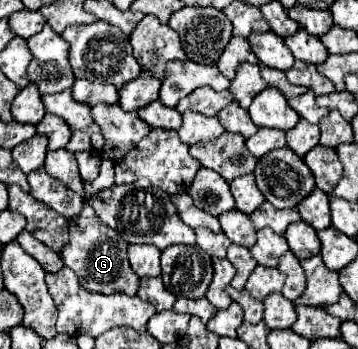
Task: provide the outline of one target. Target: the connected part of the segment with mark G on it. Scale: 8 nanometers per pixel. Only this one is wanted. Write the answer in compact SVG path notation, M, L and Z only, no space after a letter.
M86 202L80 214L68 220L68 226L70 226L70 242L62 248L60 256L64 264L74 270L80 284L100 294L116 294L116 292L124 292L128 296L136 294L140 278L130 268L128 254L126 254L128 242L124 242L118 232L112 232L112 228L102 224L94 208Z

